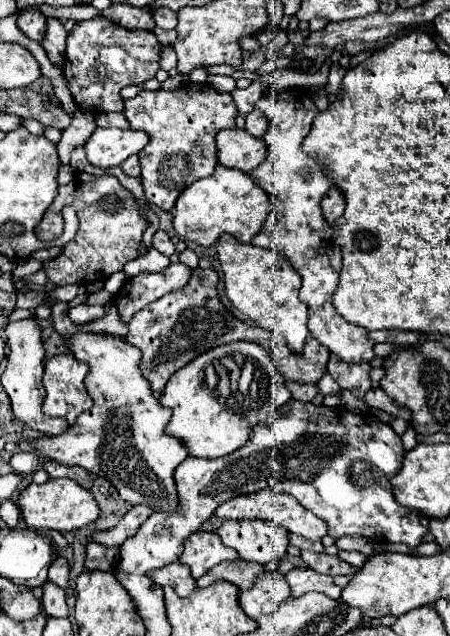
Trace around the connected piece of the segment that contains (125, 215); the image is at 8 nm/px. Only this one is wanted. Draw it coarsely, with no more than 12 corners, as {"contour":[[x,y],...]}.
{"contour":[[77,171],[55,197],[79,231],[45,261],[53,285],[105,281],[147,229],[115,175]]}

